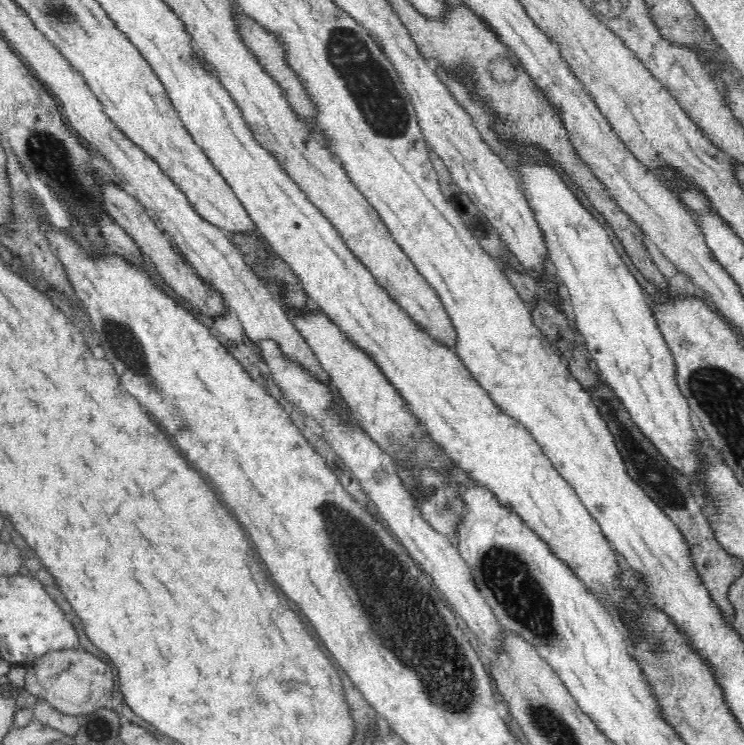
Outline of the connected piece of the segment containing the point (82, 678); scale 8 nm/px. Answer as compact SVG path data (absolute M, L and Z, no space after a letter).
M62 649L47 652L27 665L24 688L50 703L56 714L73 717L90 714L95 710L109 707L114 690L114 674L112 667L87 651L79 649Z

